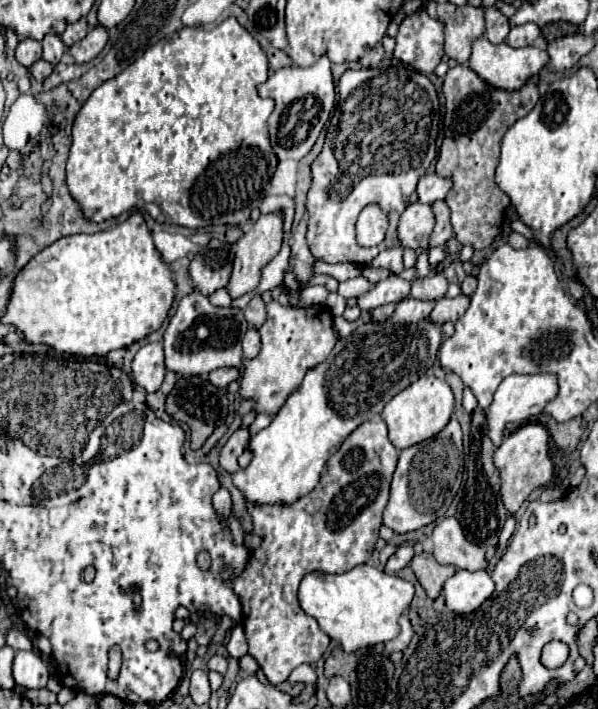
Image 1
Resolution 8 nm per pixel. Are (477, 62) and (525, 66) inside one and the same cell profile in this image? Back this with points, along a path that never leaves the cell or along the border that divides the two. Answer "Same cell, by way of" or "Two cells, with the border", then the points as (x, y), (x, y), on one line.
Same cell, by way of (500, 65)

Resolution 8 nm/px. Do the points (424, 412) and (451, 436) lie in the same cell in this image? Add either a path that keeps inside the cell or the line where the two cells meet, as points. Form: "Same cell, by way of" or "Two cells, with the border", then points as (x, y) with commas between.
Two cells, with the border (405, 448), (410, 448), (425, 440), (432, 440), (435, 436), (439, 435), (439, 432), (443, 431), (443, 428), (447, 427), (450, 419), (455, 415)

